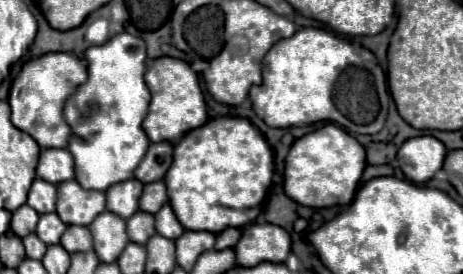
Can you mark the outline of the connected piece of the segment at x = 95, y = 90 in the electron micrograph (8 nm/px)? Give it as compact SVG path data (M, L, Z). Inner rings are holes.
M119 33L103 45L89 47L85 65L89 79L65 105L65 119L73 129L67 149L75 159L75 179L79 185L83 189L107 191L111 185L133 177L149 147L149 139L141 127L151 99L143 81L145 43L129 33Z

